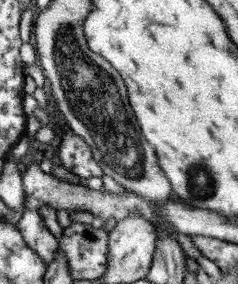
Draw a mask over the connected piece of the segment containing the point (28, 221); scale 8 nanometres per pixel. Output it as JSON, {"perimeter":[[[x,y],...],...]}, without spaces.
{"perimeter":[[[26,210],[20,215],[21,221],[18,227],[21,229],[25,241],[36,254],[41,254],[41,257],[45,260],[45,265],[49,266],[49,263],[57,258],[60,238],[56,238],[46,228],[40,212]]]}

